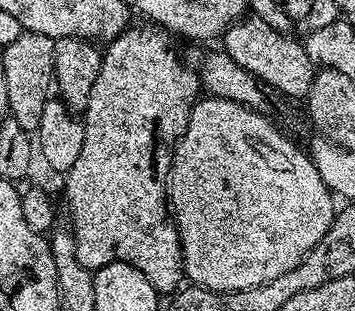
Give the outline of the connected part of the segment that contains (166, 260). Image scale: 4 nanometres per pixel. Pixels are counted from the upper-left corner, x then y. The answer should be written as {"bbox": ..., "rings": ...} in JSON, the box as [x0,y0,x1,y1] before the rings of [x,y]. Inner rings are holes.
{"bbox":[63,25,202,293],"rings":[[[155,25],[144,26],[148,27],[129,26],[127,31],[120,34],[117,39],[111,40],[103,48],[100,56],[98,77],[94,81],[94,89],[90,89],[88,108],[82,113],[84,125],[82,150],[80,150],[78,161],[74,161],[74,165],[63,176],[64,195],[68,198],[68,215],[72,218],[70,230],[76,242],[76,256],[78,261],[82,261],[84,268],[95,273],[99,267],[105,267],[107,263],[128,263],[134,269],[138,269],[138,273],[142,273],[142,277],[146,277],[146,281],[150,281],[150,285],[154,285],[154,289],[158,293],[165,293],[164,291],[172,293],[185,282],[186,276],[184,274],[184,258],[182,257],[180,234],[176,228],[176,220],[170,210],[168,177],[172,173],[173,150],[186,133],[186,125],[190,125],[190,113],[194,109],[196,102],[201,98],[202,84],[199,70],[195,66],[191,67],[190,64],[184,63],[183,57],[176,52],[176,47],[172,44],[174,42],[173,36],[165,31],[163,27]]]}

